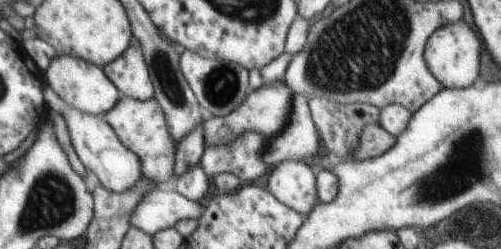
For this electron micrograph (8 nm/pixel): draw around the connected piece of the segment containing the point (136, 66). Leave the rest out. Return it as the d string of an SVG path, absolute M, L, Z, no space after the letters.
M128 46L120 57L102 68L122 97L126 96L141 102L153 98L152 80L140 48Z

